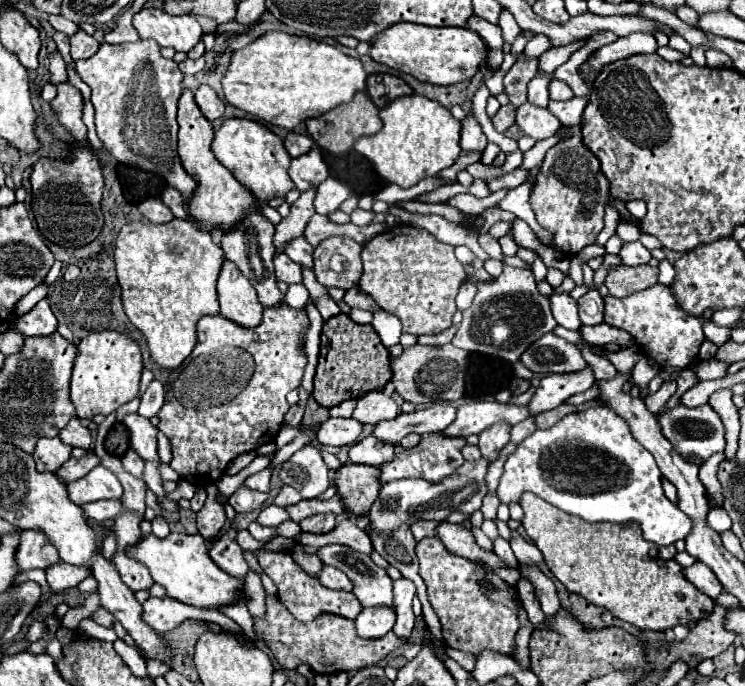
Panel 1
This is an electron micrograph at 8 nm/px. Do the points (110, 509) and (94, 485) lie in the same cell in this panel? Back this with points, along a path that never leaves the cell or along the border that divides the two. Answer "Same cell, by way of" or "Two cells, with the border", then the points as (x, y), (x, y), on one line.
Two cells, with the border (82, 506), (83, 504), (96, 502), (97, 500), (121, 499)

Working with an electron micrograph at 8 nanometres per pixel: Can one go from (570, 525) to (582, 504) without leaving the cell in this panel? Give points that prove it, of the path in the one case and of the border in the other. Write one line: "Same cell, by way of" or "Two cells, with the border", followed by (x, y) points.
Two cells, with the border (541, 498), (545, 502), (556, 506), (559, 510), (571, 514), (571, 516), (578, 516), (586, 523), (598, 524), (599, 522), (608, 522), (617, 524)

